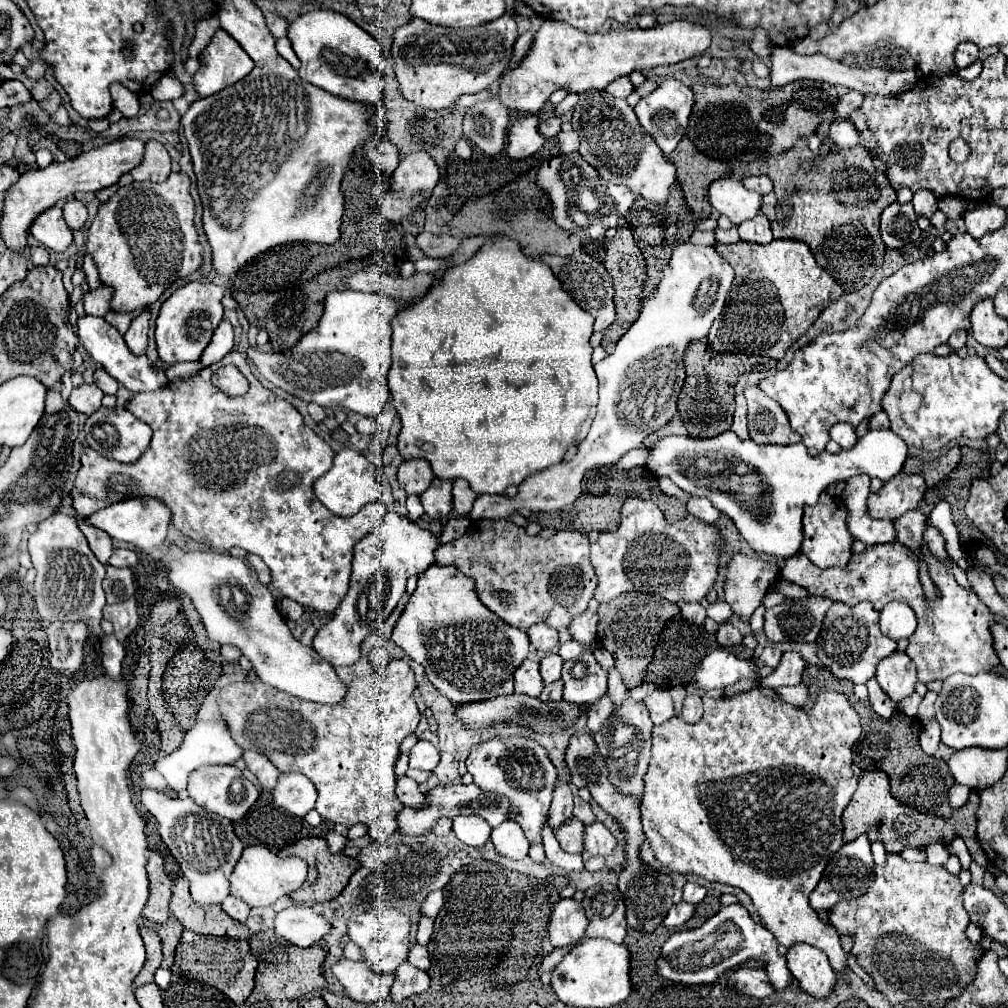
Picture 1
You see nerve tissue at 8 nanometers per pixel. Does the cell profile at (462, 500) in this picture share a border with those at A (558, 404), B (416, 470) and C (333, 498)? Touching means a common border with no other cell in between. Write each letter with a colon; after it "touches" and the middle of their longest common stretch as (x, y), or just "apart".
A: touches (468, 483)
B: apart
C: apart

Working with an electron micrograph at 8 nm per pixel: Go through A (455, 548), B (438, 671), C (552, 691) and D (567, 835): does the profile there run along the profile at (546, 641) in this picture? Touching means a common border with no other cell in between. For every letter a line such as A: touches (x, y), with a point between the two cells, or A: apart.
A: touches (545, 623)
B: touches (528, 640)
C: apart
D: apart

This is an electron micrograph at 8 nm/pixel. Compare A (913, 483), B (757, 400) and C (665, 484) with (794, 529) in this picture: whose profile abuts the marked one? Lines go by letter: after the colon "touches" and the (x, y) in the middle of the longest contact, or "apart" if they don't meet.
A: touches (892, 477)
B: touches (772, 443)
C: touches (675, 484)

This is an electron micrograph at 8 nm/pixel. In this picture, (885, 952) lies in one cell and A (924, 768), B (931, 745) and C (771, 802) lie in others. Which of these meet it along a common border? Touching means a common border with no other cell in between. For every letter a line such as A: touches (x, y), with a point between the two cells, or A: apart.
A: apart
B: apart
C: touches (834, 928)

